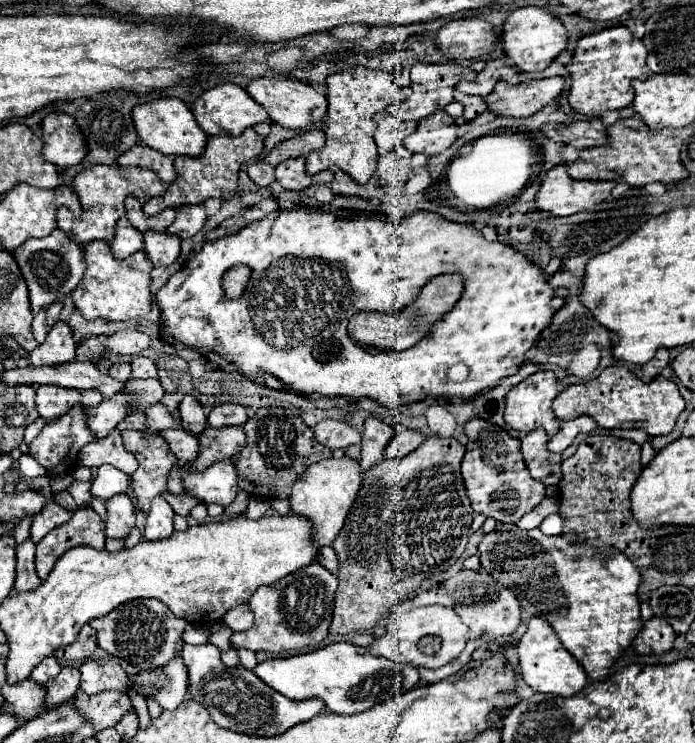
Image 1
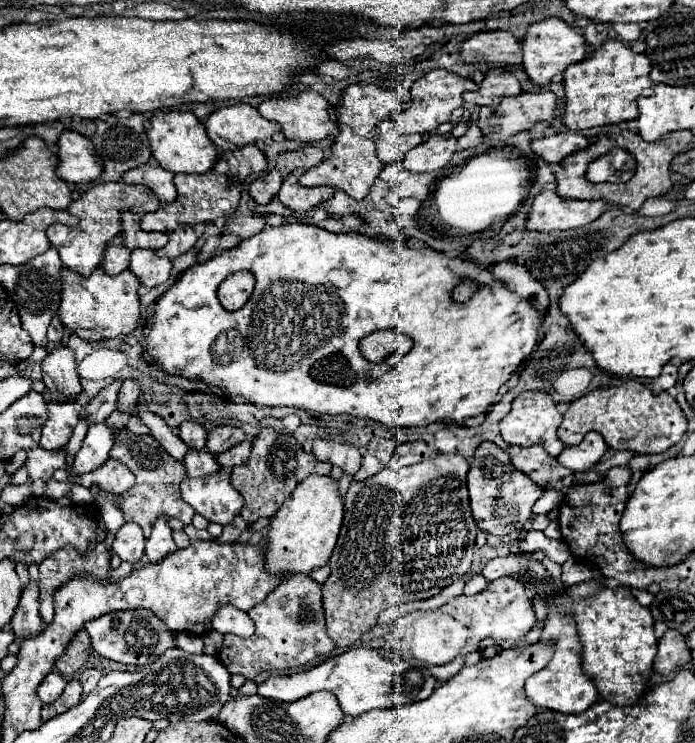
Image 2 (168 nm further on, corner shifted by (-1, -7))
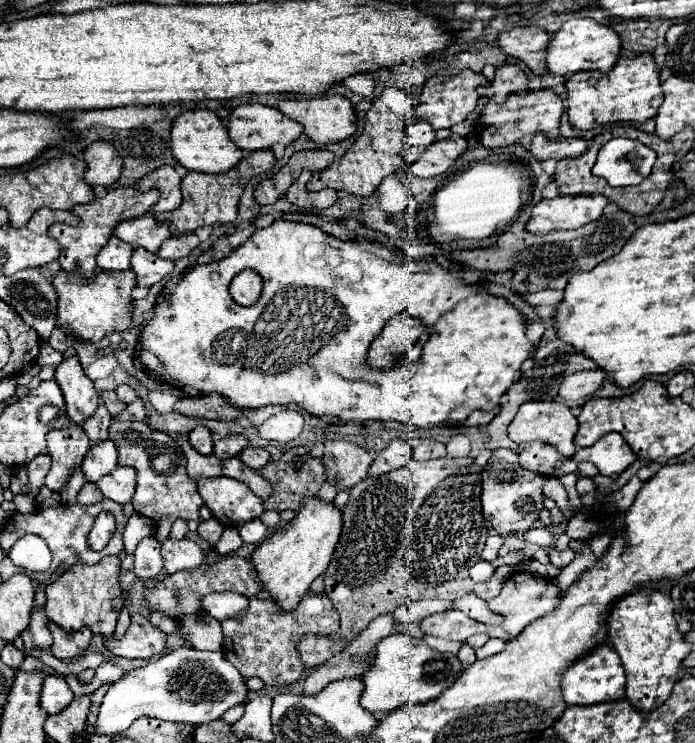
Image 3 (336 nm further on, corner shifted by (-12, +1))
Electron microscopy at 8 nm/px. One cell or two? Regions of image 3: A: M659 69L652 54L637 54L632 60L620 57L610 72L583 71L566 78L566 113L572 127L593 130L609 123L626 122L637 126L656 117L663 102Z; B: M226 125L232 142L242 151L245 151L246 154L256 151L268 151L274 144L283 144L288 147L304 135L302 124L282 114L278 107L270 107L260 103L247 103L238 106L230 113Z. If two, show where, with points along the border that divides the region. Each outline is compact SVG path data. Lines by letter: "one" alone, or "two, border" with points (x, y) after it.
A: one
B: one

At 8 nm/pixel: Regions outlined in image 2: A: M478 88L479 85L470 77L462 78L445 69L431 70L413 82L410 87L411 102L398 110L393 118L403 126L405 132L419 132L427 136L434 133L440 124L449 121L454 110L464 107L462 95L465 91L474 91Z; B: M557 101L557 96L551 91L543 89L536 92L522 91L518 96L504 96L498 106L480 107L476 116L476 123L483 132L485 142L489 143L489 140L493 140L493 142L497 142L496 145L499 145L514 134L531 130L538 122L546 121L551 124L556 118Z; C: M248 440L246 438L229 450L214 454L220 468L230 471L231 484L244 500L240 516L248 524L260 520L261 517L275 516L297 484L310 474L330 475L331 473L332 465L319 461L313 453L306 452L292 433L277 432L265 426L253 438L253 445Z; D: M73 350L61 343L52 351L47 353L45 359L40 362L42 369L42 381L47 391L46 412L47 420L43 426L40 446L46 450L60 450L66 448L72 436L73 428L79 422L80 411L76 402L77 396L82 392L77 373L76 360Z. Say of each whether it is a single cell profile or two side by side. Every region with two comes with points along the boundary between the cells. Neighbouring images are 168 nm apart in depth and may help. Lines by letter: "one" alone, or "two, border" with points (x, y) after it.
A: one
B: one
C: two, border (251, 445), (250, 453), (245, 462), (234, 465), (229, 470)
D: two, border (48, 398), (62, 399), (75, 399)

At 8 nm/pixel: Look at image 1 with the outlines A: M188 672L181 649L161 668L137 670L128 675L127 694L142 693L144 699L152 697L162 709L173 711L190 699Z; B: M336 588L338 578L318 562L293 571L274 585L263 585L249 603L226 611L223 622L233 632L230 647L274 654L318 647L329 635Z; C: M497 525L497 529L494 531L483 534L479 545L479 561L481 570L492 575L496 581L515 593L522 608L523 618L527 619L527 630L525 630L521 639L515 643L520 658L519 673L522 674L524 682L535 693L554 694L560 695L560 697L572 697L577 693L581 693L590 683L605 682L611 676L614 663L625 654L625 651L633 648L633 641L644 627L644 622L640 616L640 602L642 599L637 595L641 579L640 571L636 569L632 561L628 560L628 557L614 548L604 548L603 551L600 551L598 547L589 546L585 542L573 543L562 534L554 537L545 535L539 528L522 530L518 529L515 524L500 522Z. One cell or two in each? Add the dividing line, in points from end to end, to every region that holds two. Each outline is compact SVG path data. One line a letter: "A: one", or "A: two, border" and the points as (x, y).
A: one
B: two, border (247, 604), (253, 614), (253, 622), (249, 628), (233, 632)
C: two, border (527, 619), (532, 616), (543, 619), (561, 644), (577, 660), (590, 682)

